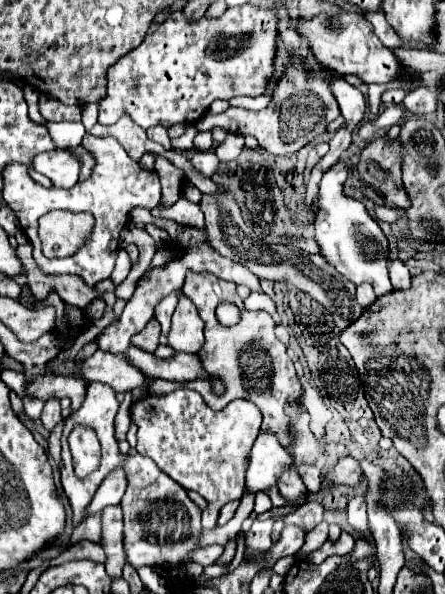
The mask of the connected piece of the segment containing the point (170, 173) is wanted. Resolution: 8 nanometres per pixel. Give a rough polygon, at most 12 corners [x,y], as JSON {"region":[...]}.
{"region":[[162,156],[154,170],[160,174],[162,202],[170,208],[180,198],[182,170]]}

